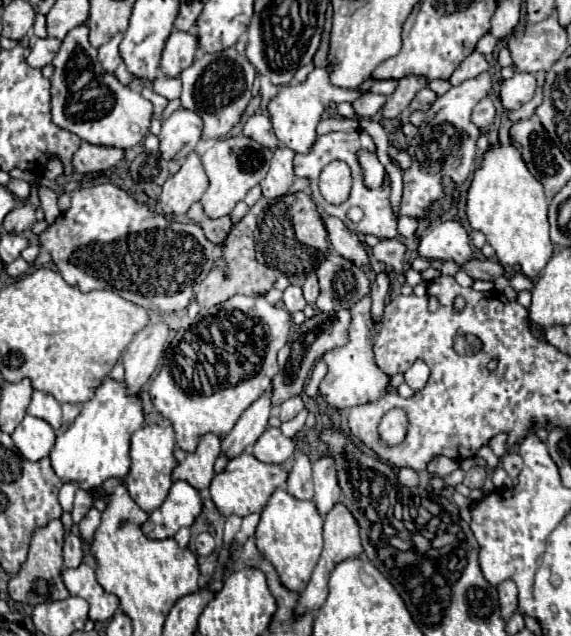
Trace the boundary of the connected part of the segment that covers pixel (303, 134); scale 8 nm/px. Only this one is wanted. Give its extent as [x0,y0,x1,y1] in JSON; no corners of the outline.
[268,69,396,153]

